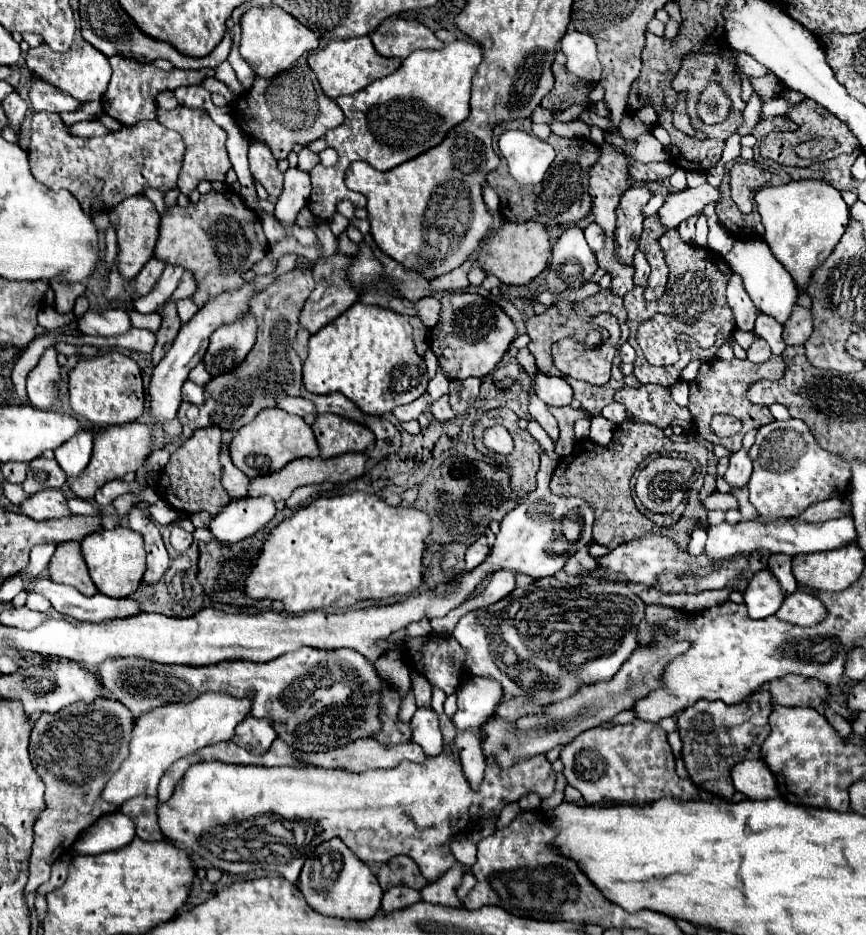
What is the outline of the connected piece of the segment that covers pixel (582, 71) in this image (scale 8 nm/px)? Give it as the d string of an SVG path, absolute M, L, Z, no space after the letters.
M566 32L562 38L562 52L566 54L568 62L566 68L586 80L586 82L598 82L602 76L602 62L598 60L598 50L594 40L588 34L582 32Z

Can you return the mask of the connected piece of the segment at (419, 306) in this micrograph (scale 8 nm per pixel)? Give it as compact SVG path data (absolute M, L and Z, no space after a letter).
M428 296L428 298L422 298L422 300L416 302L416 310L418 310L422 324L432 328L438 322L438 316L440 316L440 302L434 296Z

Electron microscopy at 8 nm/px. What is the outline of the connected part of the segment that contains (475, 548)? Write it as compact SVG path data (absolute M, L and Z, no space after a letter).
M486 536L478 538L466 552L466 572L474 570L476 566L480 566L490 554L490 548L488 548L488 542L486 542Z

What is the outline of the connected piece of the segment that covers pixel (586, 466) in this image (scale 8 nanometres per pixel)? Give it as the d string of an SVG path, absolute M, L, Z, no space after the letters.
M626 420L616 426L614 438L608 446L598 446L592 440L576 440L572 454L560 460L560 466L556 468L550 480L550 490L556 496L578 496L590 502L596 508L594 542L604 544L608 548L616 548L618 544L624 544L626 540L638 536L642 530L660 530L654 528L654 524L648 518L644 518L634 506L632 492L630 492L630 478L636 472L638 464L650 452L662 452L662 450L665 450L665 453L671 451L693 456L702 466L702 471L705 471L708 451L698 442L693 440L686 443L673 443L656 426Z

